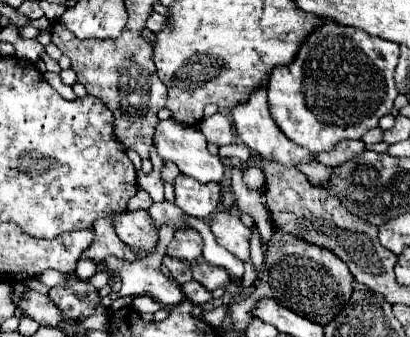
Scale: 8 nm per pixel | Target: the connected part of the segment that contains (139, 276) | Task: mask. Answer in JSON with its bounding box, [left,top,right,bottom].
[104,224,186,306]

